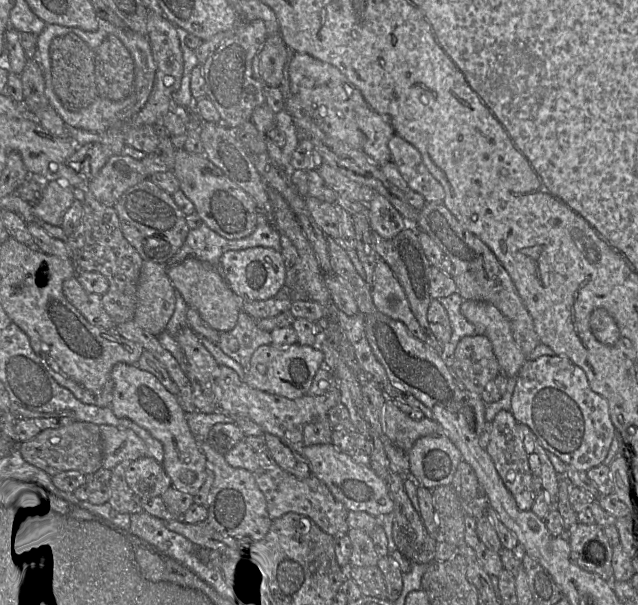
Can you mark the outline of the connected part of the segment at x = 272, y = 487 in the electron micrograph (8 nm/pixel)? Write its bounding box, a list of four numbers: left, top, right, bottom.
[253,465,349,537]

